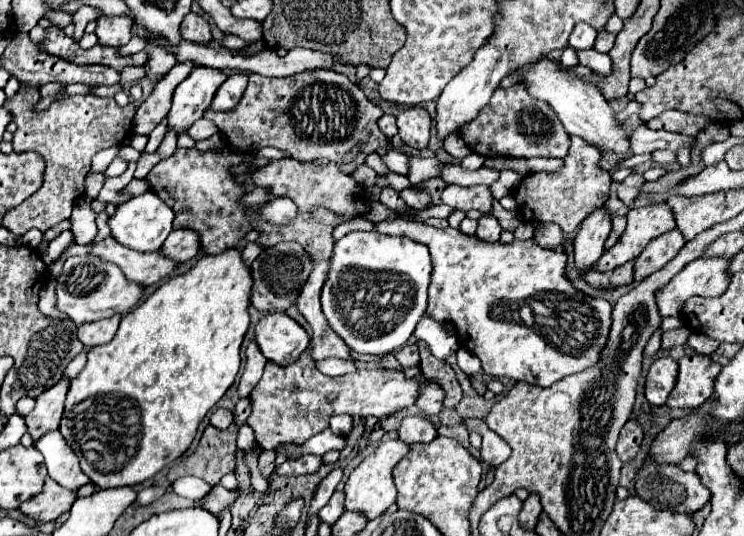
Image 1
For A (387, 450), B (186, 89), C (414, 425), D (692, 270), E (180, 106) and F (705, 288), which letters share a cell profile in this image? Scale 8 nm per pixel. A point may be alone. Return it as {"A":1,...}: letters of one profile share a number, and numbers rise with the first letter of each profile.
{"A":1,"B":2,"C":3,"D":4,"E":2,"F":4}

